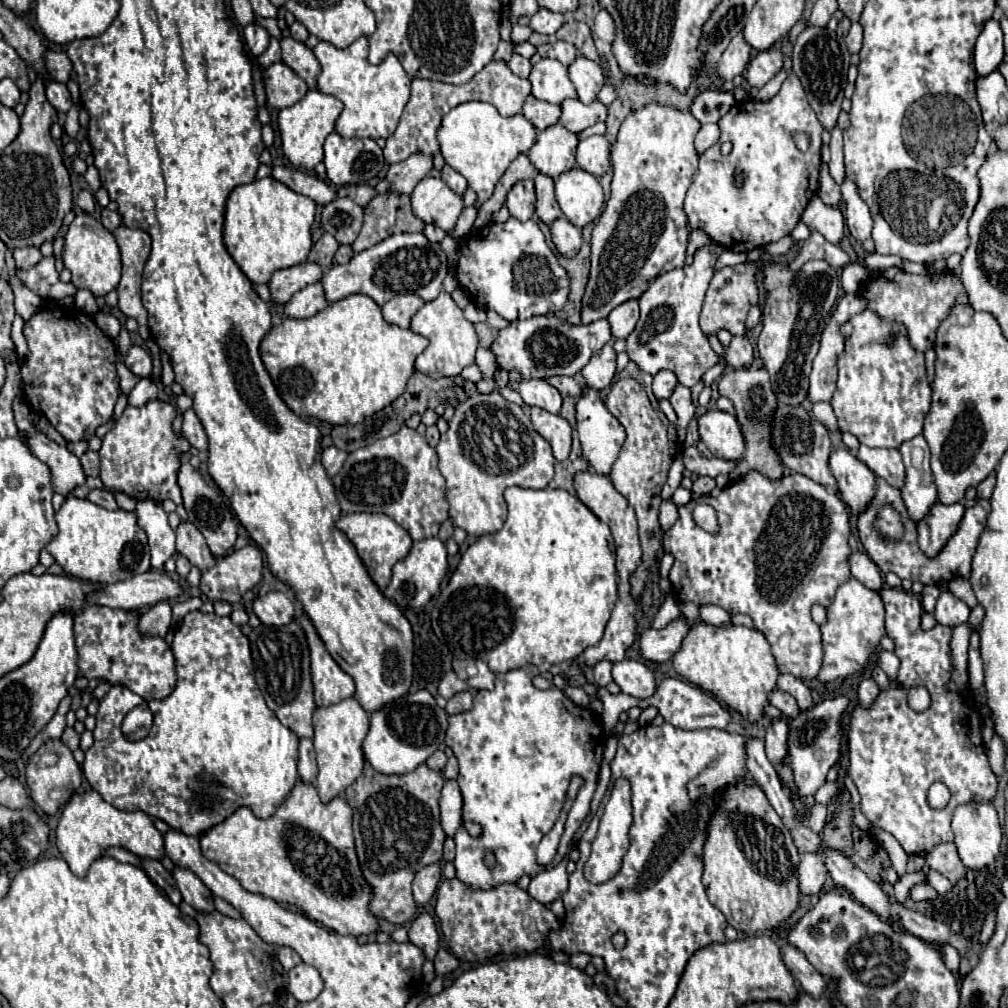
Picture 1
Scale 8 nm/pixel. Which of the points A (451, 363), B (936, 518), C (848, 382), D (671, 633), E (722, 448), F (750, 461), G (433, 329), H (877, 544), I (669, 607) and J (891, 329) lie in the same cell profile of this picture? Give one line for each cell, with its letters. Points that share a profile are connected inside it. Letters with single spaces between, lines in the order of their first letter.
A G
B
C J
D
E
F
H
I

